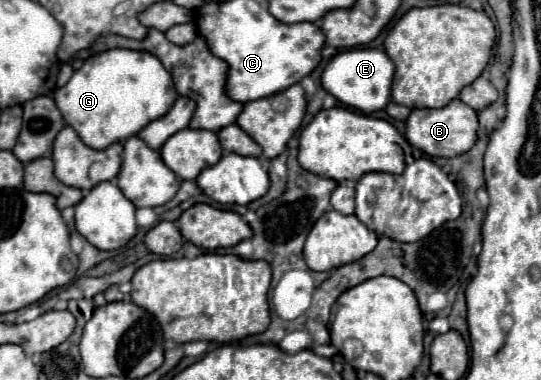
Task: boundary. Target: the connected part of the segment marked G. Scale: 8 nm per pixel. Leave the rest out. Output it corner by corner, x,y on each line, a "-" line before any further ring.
109,49
89,57
69,83
53,93
65,123
77,131
91,149
105,149
115,141
137,135
147,123
163,117
177,99
167,69
145,51

